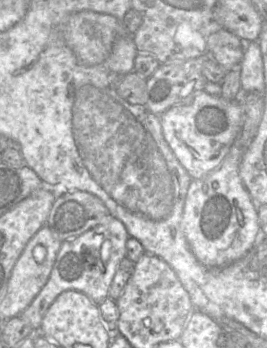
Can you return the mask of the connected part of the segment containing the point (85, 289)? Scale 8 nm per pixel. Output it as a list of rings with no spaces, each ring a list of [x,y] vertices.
[[[112,215],[101,220],[94,228],[62,242],[50,277],[31,304],[20,314],[37,332],[43,317],[56,298],[65,291],[75,290],[87,295],[99,305],[109,297],[109,289],[121,261],[127,256],[127,240],[130,237],[125,225]]]

